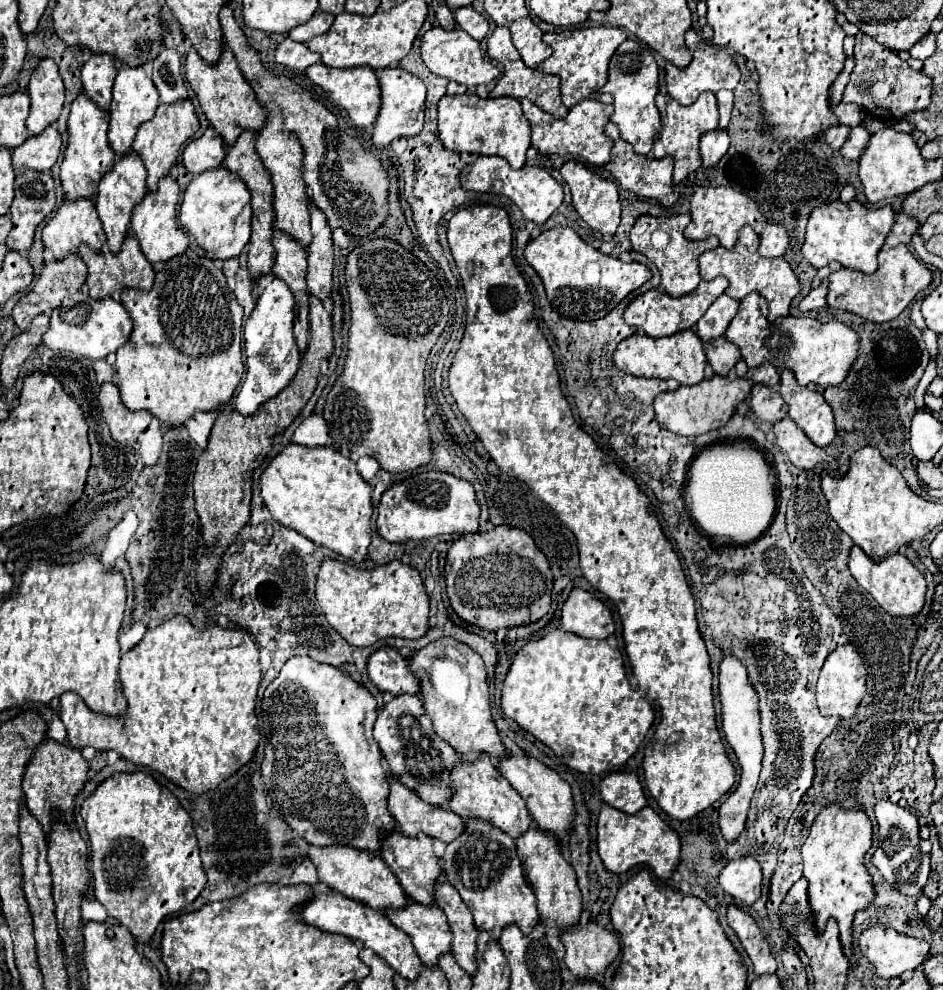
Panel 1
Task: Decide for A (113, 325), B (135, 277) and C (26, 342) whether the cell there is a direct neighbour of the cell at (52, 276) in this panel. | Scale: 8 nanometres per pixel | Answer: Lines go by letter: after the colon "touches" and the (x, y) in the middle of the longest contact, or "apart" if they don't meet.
A: touches (64, 297)
B: touches (85, 265)
C: touches (32, 319)

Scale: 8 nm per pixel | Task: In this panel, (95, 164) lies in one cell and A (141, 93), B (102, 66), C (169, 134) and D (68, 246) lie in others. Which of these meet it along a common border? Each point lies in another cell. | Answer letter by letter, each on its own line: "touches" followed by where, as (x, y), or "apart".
A: touches (107, 135)
B: touches (95, 102)
C: apart
D: touches (79, 198)

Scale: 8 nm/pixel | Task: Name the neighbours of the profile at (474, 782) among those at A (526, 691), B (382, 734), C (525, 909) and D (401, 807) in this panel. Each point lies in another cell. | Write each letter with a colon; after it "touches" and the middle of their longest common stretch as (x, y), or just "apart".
A: apart
B: touches (449, 779)
C: touches (492, 824)
D: touches (454, 812)

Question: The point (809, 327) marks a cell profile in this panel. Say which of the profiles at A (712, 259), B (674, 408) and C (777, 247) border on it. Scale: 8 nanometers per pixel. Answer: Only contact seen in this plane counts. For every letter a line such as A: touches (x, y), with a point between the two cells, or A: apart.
A: touches (767, 306)
B: touches (760, 365)
C: apart

